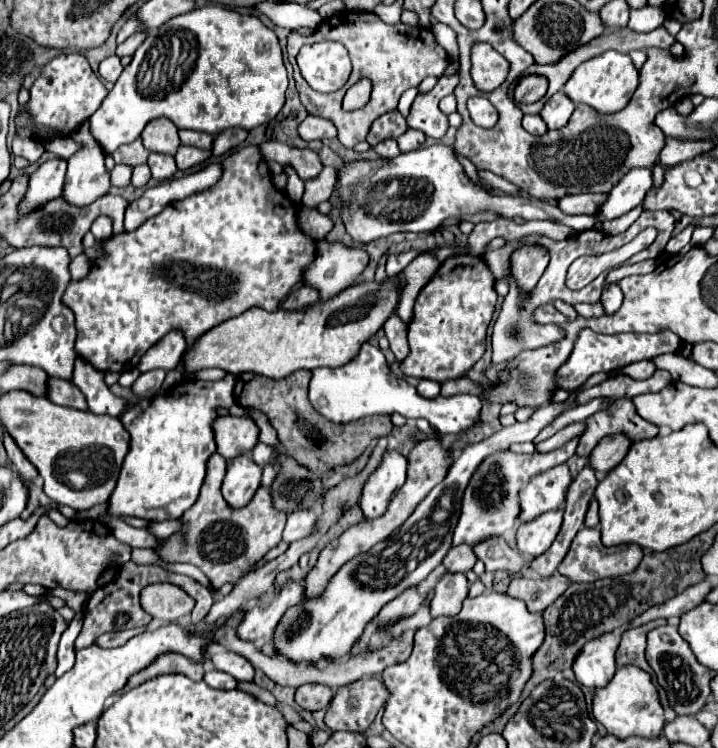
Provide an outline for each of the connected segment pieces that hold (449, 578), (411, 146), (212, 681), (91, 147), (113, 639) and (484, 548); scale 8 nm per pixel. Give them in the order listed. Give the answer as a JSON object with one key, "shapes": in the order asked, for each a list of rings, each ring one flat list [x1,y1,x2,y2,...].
{"shapes":[[[447,572,435,584,433,598,431,598,431,616,455,616,461,610,463,600,467,598,469,582,465,574]],[[409,128,405,134,401,134,401,136,397,138,401,152,419,150,419,148,425,144,425,140,427,140,427,136,425,136,423,132,419,132,419,130,411,130,411,128]],[[209,668,203,676,203,682,211,688,221,688,221,690,235,690,237,688,237,680,233,680,233,676,219,672,215,668]],[[83,122,71,138,81,148,69,158,63,196,69,204,85,206,111,190,111,176,105,166,103,148,93,138,89,122]],[[137,628,137,630,117,630,117,632,109,632,101,638,97,638,97,646,121,646,125,644,131,636,135,636,137,632,143,632,145,628]],[[503,538,497,540,483,540,481,544,477,544,477,548,473,548,477,558,485,562,487,570,509,570,519,572,521,568,529,566,527,560,521,558,519,552,511,550]]]}

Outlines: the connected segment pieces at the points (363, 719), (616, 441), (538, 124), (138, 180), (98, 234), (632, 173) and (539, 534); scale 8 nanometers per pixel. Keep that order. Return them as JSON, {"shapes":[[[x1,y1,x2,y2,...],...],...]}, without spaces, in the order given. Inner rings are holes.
{"shapes":[[[355,680,337,690,327,708,325,724,331,732,365,732,387,698,389,690,385,688,385,684,381,686,381,680]],[[609,436,593,448,593,452,589,454,589,466,599,474,607,474,625,458,629,446,631,442,625,436]],[[523,116,523,128,529,132,529,134,537,134,537,136,541,136,541,134,545,134,547,132,547,126,545,126,545,122,541,120,541,116]],[[147,164,135,166,135,168,133,168,131,184,133,184,135,188,141,188,141,186,145,186,145,184,149,182,149,178,151,178,151,172,149,172,149,166,147,166]],[[99,216,93,224,91,224,91,232,97,240,107,240,113,232,111,232,111,226,113,226,113,220,109,216]],[[633,168,629,170,623,180,609,192,609,200,601,206,603,218,613,220,631,208,635,208,645,194,653,188,653,168]],[[551,510,545,512,525,524,519,526,517,530,517,548,521,554,529,556,539,556,553,544,563,520,563,510]]]}

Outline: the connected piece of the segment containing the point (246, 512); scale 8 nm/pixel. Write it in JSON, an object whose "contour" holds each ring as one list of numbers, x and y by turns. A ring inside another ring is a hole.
{"contour":[[217,452,209,458,207,476,199,494,199,500,183,512,179,518,183,526,183,544,175,544,175,534,169,538,161,538,155,554,167,562,189,562,197,566,211,582,213,590,219,590,225,582,237,582,249,568,263,558,263,554,275,548,281,542,281,534,285,528,285,512,277,512,269,500,269,490,259,488,255,498,241,510,227,508,227,502,221,496,221,482,227,472,227,460]]}

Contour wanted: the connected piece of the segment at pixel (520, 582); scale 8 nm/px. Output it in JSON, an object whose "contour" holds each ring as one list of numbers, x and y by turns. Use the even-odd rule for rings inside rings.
{"contour":[[553,574,549,578,513,578,507,594,513,598,521,598,529,612,543,612,551,606,561,592,569,586,569,578,563,574]]}

